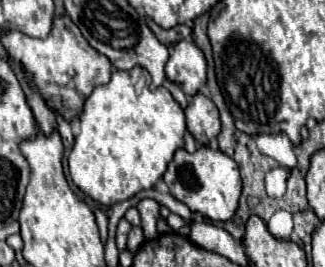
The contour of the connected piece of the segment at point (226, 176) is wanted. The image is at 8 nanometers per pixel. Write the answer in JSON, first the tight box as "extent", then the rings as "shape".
{"extent":[163,145,241,221],"shape":[[[201,145],[195,153],[187,153],[183,147],[177,149],[173,161],[163,173],[163,181],[175,199],[183,201],[191,211],[201,213],[209,221],[229,221],[237,209],[241,195],[241,177],[237,163],[221,149],[211,145]]]}

